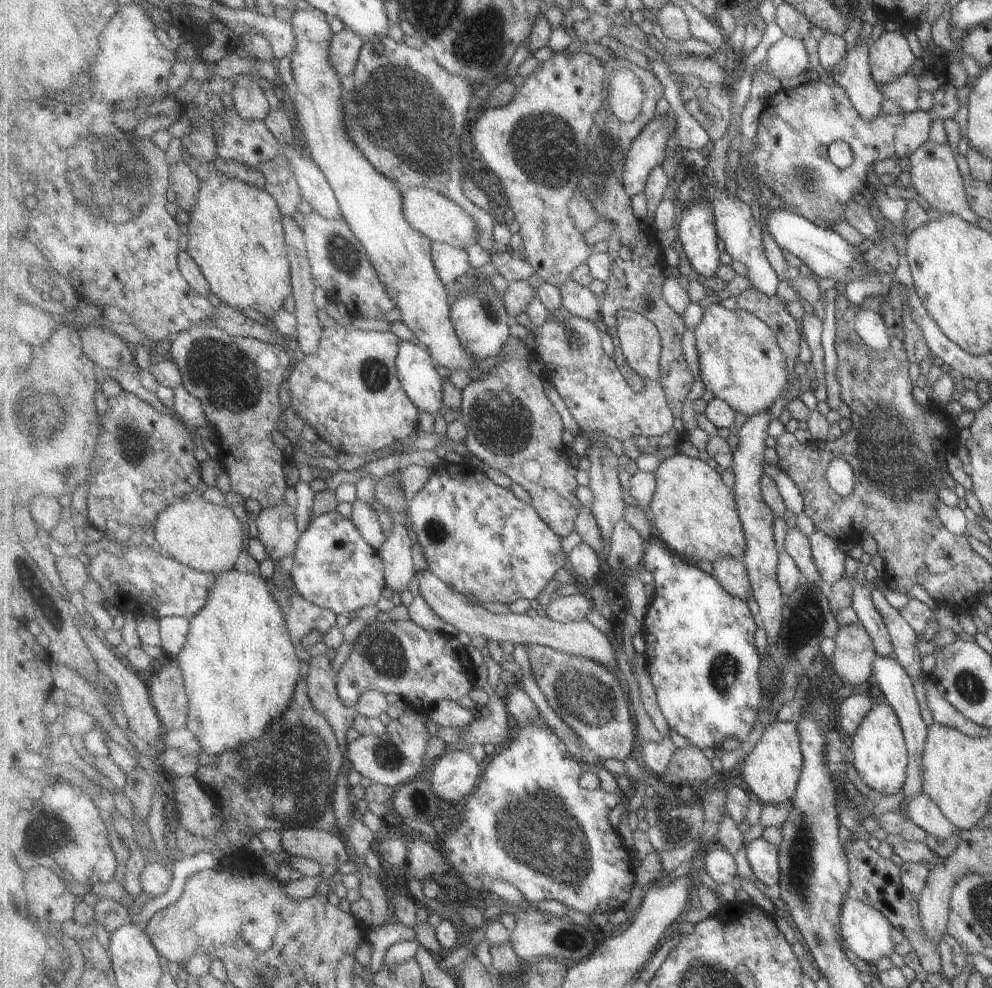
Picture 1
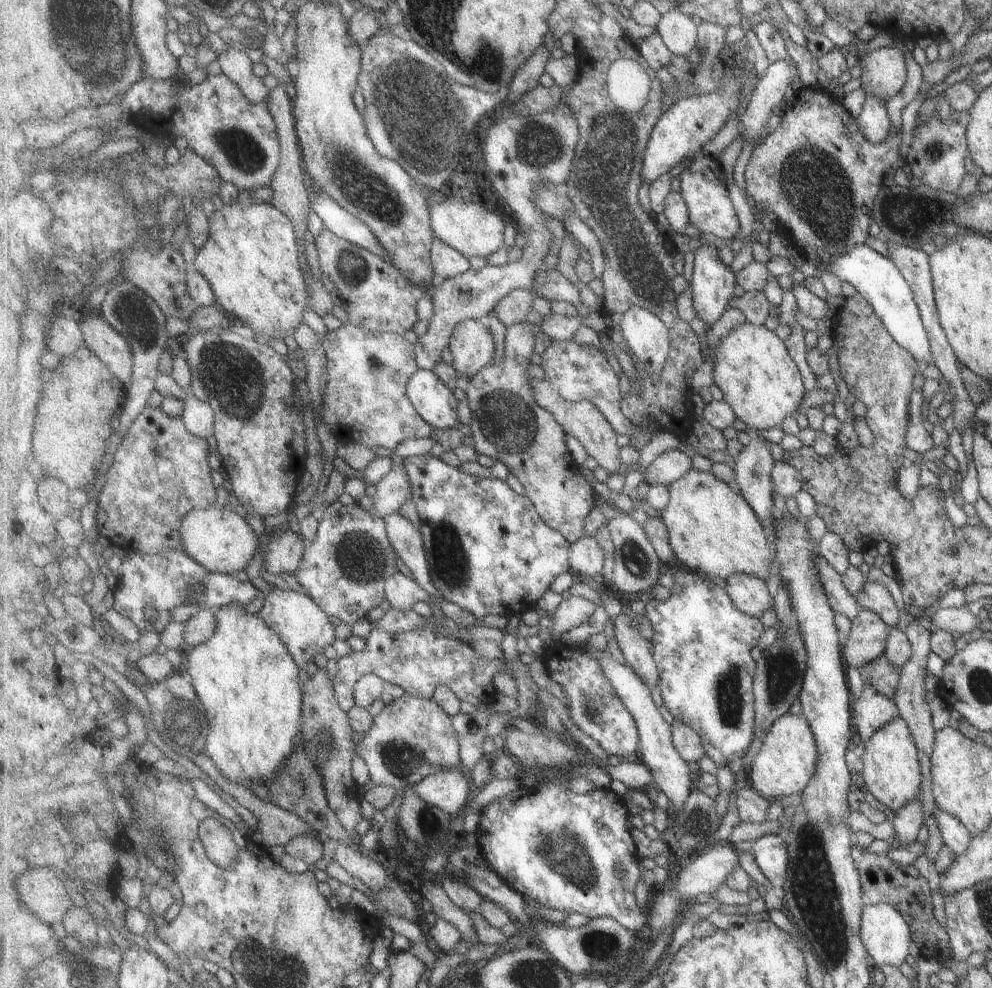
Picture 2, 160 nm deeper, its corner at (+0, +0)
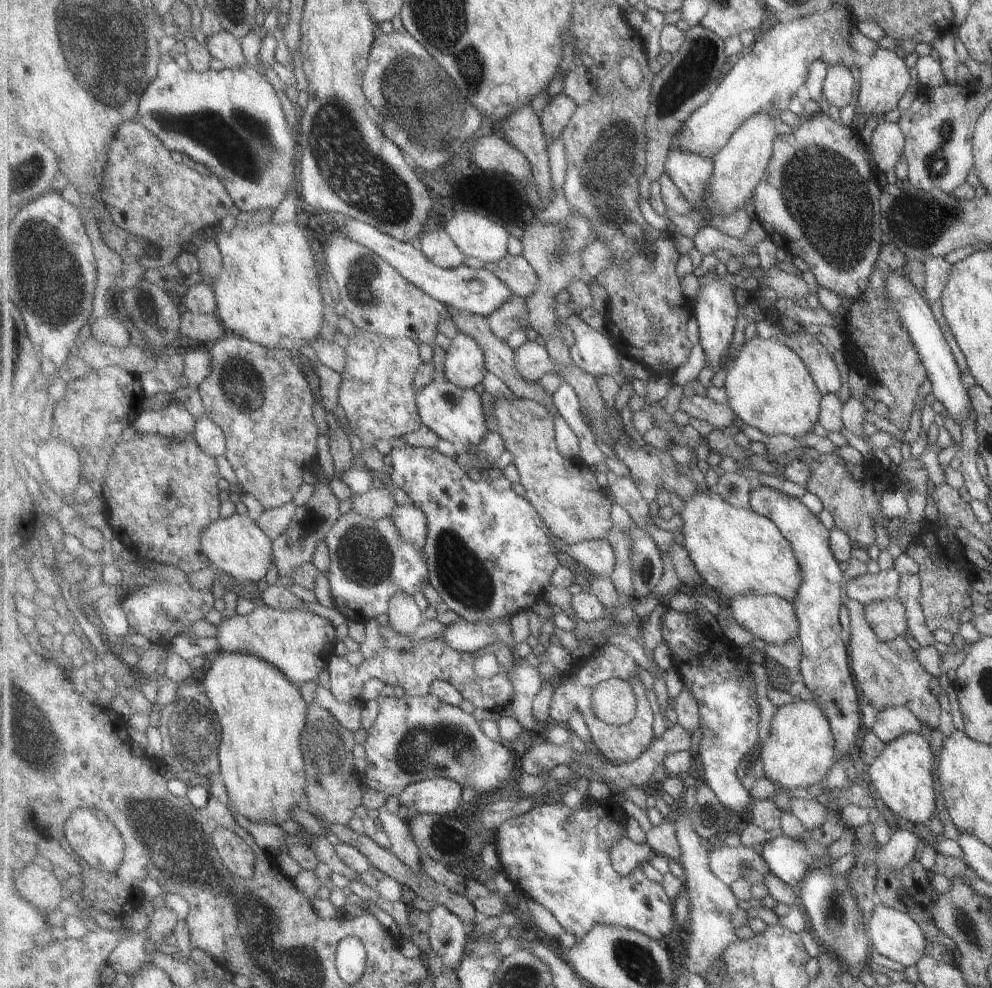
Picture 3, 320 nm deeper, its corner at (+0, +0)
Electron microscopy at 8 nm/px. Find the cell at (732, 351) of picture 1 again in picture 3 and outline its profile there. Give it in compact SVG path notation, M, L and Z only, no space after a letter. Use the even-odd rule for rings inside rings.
M757 335L756 338L745 341L738 349L733 362L729 362L724 388L728 396L727 402L732 406L739 422L754 426L765 435L802 437L809 434L815 424L819 424L824 394L815 384L806 362L777 337L770 336L768 339L763 339Z

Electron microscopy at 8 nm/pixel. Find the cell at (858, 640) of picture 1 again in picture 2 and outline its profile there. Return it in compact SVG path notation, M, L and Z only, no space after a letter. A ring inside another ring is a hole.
M862 609L859 616L851 622L851 630L844 644L845 663L850 667L858 668L881 657L886 652L886 644L892 628L875 611Z

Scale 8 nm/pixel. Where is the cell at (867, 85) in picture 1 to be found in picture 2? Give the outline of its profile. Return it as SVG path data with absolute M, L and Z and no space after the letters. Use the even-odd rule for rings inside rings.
M865 94L865 103L857 117L863 134L874 143L885 142L891 134L891 120L885 101L877 95Z

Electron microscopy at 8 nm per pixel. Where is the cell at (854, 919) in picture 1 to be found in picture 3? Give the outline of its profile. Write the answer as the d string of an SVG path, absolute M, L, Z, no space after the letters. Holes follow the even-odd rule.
M885 905L875 907L867 934L880 955L904 967L917 964L925 956L923 931L907 913L896 908Z

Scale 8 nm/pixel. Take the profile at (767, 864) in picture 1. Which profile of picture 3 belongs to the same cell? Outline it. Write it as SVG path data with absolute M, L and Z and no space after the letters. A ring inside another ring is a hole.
M779 833L763 844L762 855L772 873L792 887L803 882L815 862L805 843Z

